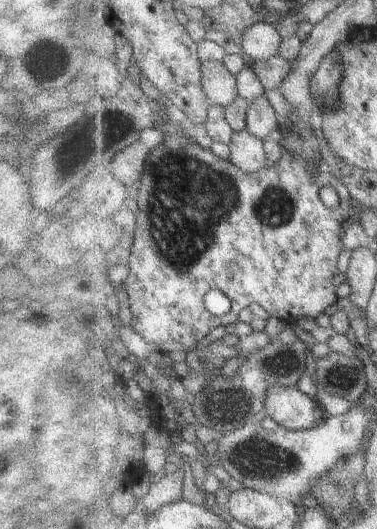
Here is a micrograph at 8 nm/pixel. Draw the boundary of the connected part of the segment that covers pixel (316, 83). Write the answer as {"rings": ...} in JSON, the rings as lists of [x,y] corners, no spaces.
{"rings":[[[338,43],[336,48],[322,60],[320,70],[312,74],[312,94],[314,94],[315,112],[324,110],[340,110],[344,106],[342,86],[348,76],[348,68],[344,64],[342,46]]]}

